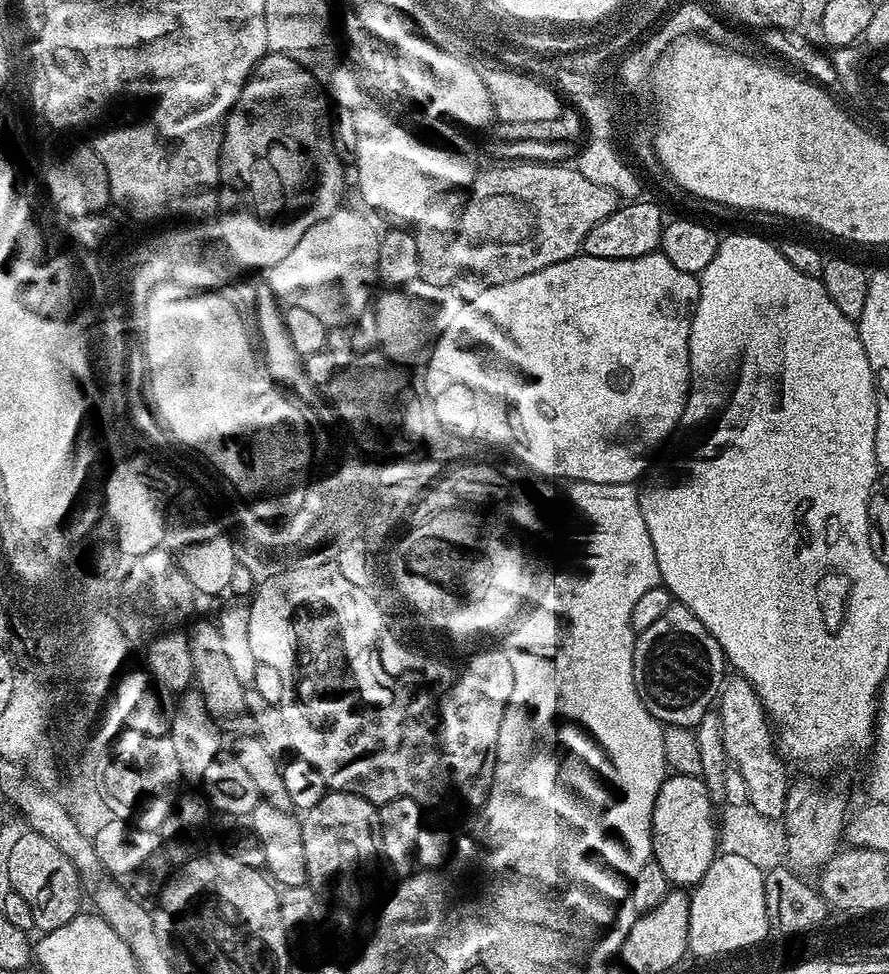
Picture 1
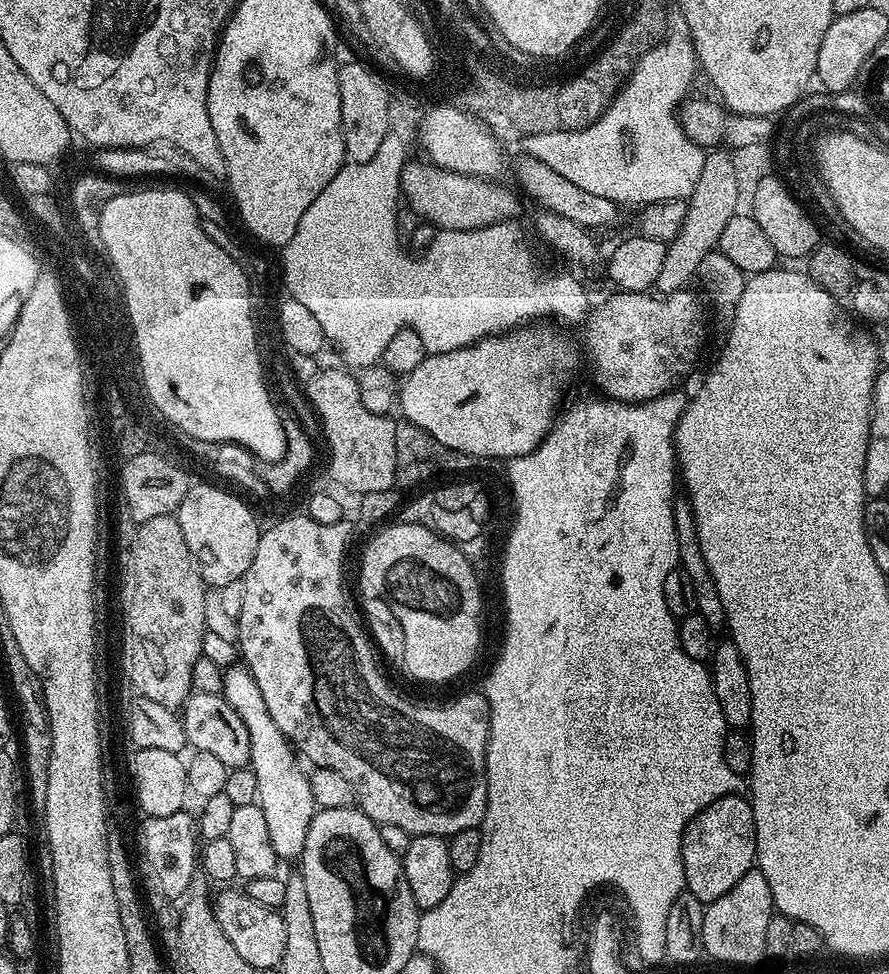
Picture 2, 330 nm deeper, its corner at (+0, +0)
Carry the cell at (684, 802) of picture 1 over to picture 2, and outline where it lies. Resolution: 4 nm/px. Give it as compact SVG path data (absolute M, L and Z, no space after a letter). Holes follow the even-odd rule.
M743 795L723 796L706 806L686 826L682 838L682 866L684 867L684 886L694 894L694 898L705 902L722 898L742 874L753 871L756 863L756 831L754 830L754 810Z

